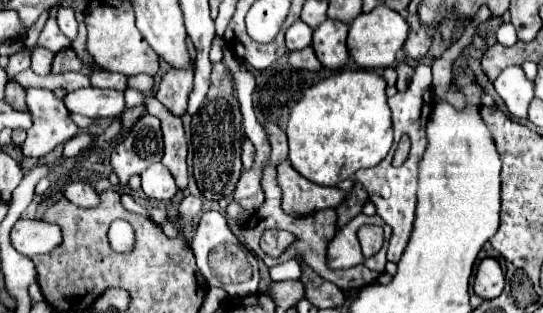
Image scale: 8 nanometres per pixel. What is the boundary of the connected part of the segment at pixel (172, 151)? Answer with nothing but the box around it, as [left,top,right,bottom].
[146,98,188,190]

